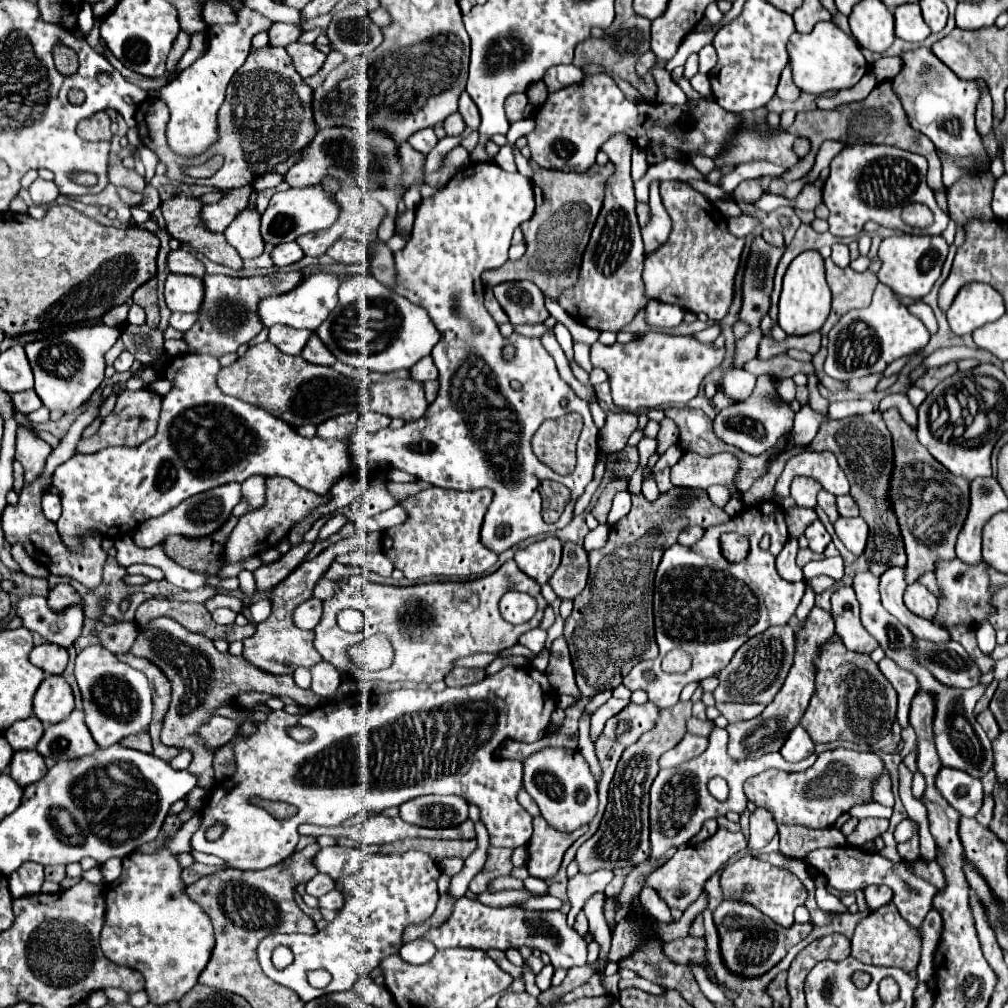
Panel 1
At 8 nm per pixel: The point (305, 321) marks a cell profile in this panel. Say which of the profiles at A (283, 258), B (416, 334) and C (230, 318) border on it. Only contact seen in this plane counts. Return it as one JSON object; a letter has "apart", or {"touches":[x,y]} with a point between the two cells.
{"A":"apart","B":{"touches":[332,309]},"C":{"touches":[270,295]}}

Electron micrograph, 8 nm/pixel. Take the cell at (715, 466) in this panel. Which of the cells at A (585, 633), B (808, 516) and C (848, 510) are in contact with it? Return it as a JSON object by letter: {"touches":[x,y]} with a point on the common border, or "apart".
{"A":{"touches":[688,486]},"B":"apart","C":"apart"}

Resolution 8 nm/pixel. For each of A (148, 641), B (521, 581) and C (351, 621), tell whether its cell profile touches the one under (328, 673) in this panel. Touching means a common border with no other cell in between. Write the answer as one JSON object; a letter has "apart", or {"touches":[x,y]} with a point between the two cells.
{"A":{"touches":[317,694]},"B":{"touches":[330,664]},"C":"apart"}

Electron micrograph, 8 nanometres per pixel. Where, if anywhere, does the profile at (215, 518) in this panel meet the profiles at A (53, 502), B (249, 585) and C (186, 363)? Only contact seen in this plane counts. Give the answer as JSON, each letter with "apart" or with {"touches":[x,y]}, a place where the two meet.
{"A":"apart","B":"apart","C":{"touches":[184,500]}}

